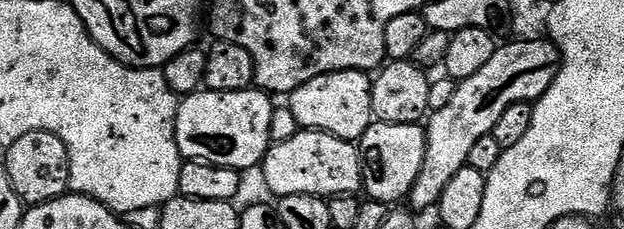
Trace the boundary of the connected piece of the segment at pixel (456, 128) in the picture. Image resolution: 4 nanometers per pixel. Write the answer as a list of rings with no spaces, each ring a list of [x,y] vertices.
[[[543,37],[514,42],[504,47],[503,44],[496,46],[493,57],[485,61],[485,66],[456,86],[449,105],[430,112],[425,123],[425,161],[409,196],[410,206],[416,212],[427,211],[430,207],[432,210],[438,204],[441,193],[445,193],[445,185],[449,185],[454,175],[467,166],[473,144],[479,138],[490,135],[501,113],[505,113],[509,105],[534,104],[547,92],[549,85],[553,85],[561,62],[558,47]]]

